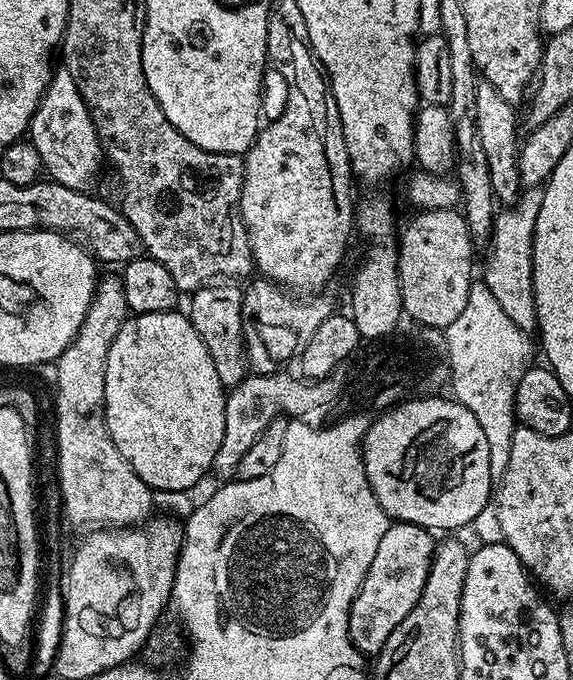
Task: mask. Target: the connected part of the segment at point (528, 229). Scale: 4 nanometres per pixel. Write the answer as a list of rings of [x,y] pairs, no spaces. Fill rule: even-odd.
[[[528,186],[522,195],[503,212],[497,211],[491,221],[492,245],[488,248],[488,261],[484,264],[483,287],[492,295],[494,302],[523,330],[533,327],[535,309],[532,307],[532,228],[542,206],[543,187]]]

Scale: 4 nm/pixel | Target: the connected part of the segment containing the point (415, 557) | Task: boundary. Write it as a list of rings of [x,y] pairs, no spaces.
[[[403,522],[389,523],[386,534],[382,534],[378,554],[374,554],[374,562],[370,562],[370,570],[366,570],[348,614],[348,637],[358,653],[377,654],[383,650],[398,622],[402,622],[402,618],[414,610],[432,565],[432,536],[433,533],[427,528]]]

